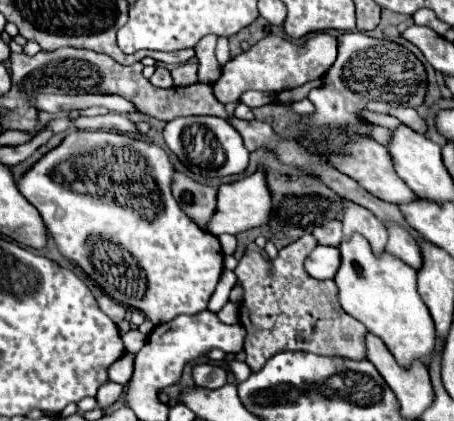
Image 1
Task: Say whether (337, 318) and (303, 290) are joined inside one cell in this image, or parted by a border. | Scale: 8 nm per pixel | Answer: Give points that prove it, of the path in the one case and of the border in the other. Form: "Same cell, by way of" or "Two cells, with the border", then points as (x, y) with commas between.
Same cell, by way of (319, 307)

